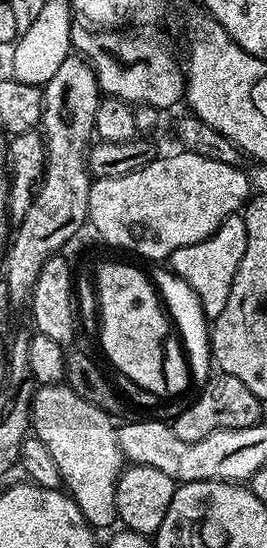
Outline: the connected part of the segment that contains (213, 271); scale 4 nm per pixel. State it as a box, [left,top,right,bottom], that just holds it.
[170,214,246,318]

